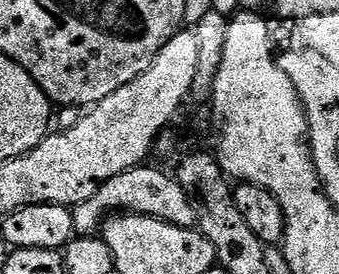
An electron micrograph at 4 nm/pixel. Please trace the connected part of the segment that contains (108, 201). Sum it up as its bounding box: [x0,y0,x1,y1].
[73,167,195,234]

